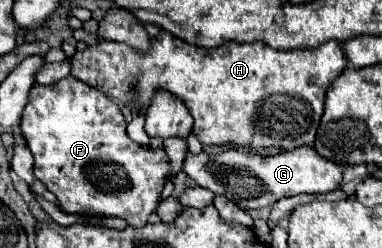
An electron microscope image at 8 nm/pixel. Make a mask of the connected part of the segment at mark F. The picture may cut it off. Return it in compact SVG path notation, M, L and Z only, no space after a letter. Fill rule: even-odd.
M66 77L56 85L34 85L22 117L22 135L34 155L34 175L58 197L60 209L66 213L120 217L130 227L146 225L150 213L162 201L162 189L170 175L170 159L164 147L152 149L134 143L126 133L126 119L120 107L80 79Z

